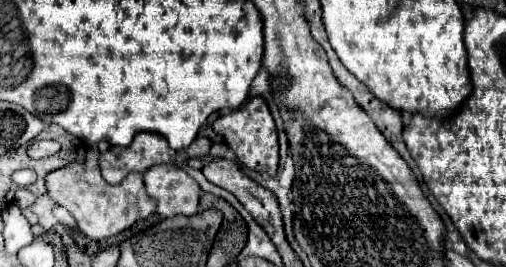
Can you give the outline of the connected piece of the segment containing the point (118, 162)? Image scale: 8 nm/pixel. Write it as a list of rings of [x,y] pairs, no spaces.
[[[139,132],[129,146],[111,146],[99,156],[101,174],[109,184],[119,184],[131,172],[145,172],[155,164],[177,164],[181,158],[187,158],[189,152],[173,152],[159,134]]]

